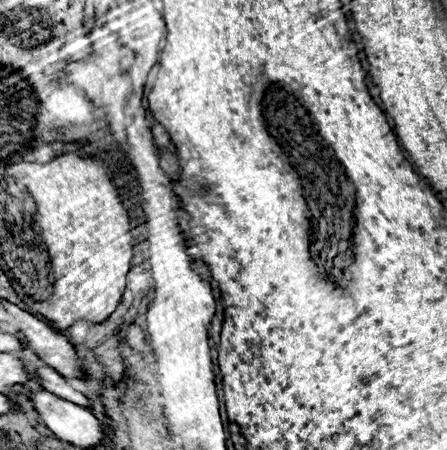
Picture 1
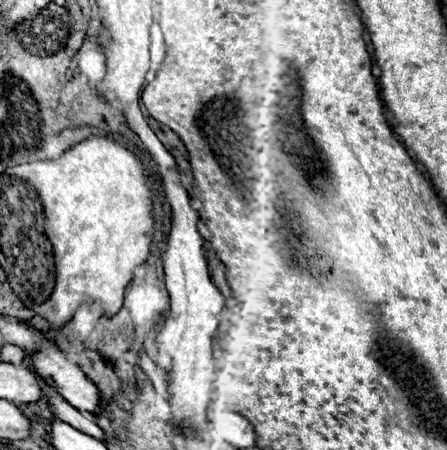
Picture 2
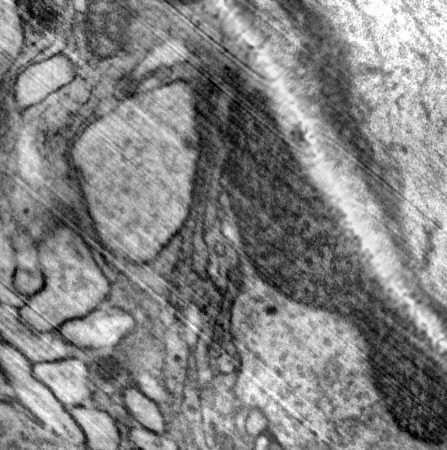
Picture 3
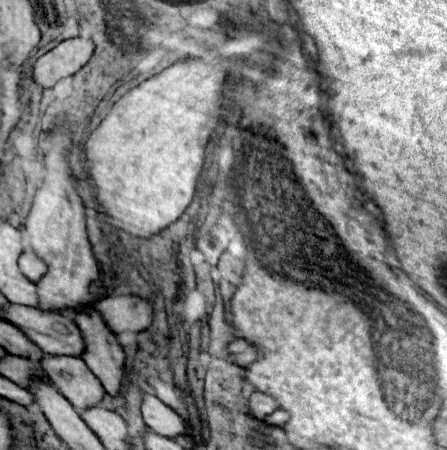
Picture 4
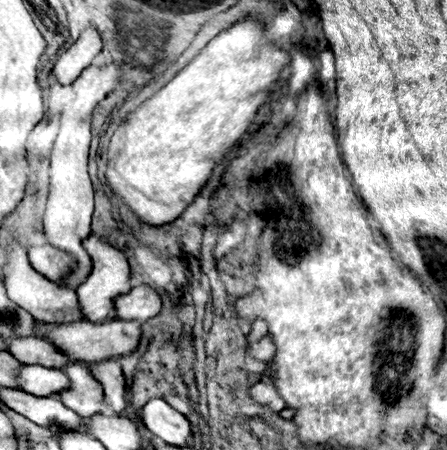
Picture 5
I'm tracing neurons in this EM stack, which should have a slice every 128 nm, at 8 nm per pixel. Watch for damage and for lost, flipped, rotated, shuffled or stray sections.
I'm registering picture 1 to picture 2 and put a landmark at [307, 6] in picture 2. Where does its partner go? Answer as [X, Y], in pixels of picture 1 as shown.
[303, 28]

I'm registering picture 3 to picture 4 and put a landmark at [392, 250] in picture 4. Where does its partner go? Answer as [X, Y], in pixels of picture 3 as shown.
[384, 247]

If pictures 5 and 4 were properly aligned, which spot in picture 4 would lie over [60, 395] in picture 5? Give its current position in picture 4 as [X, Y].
[71, 391]

